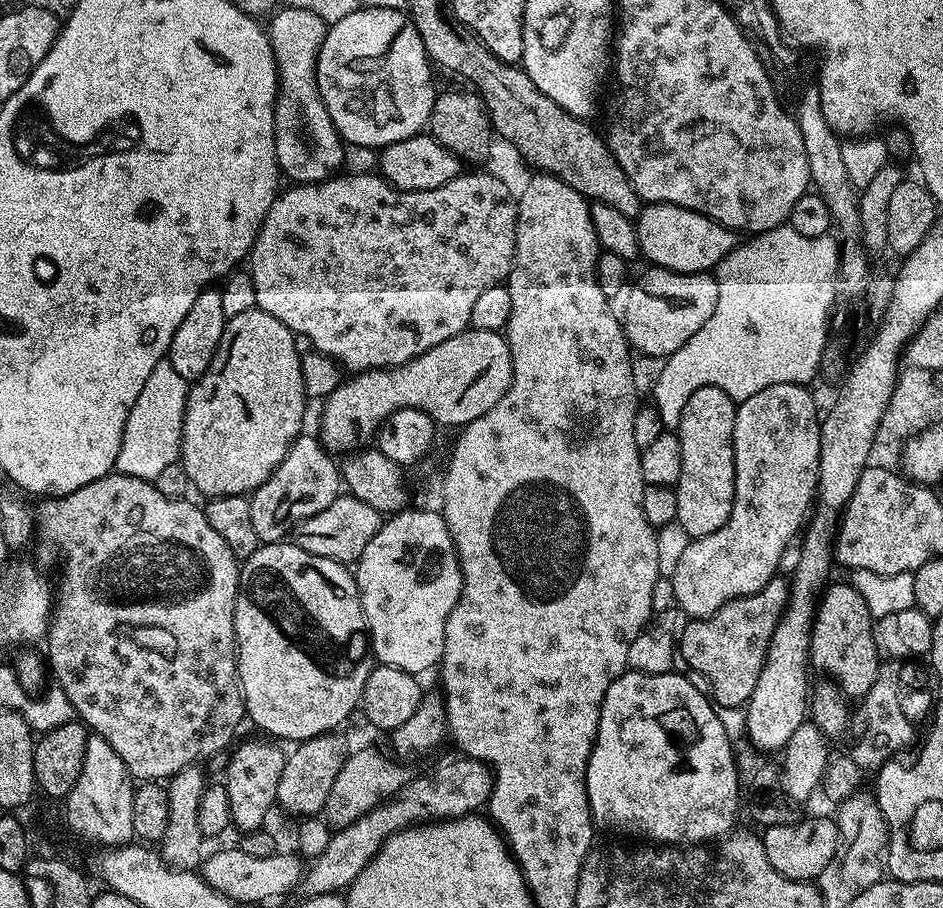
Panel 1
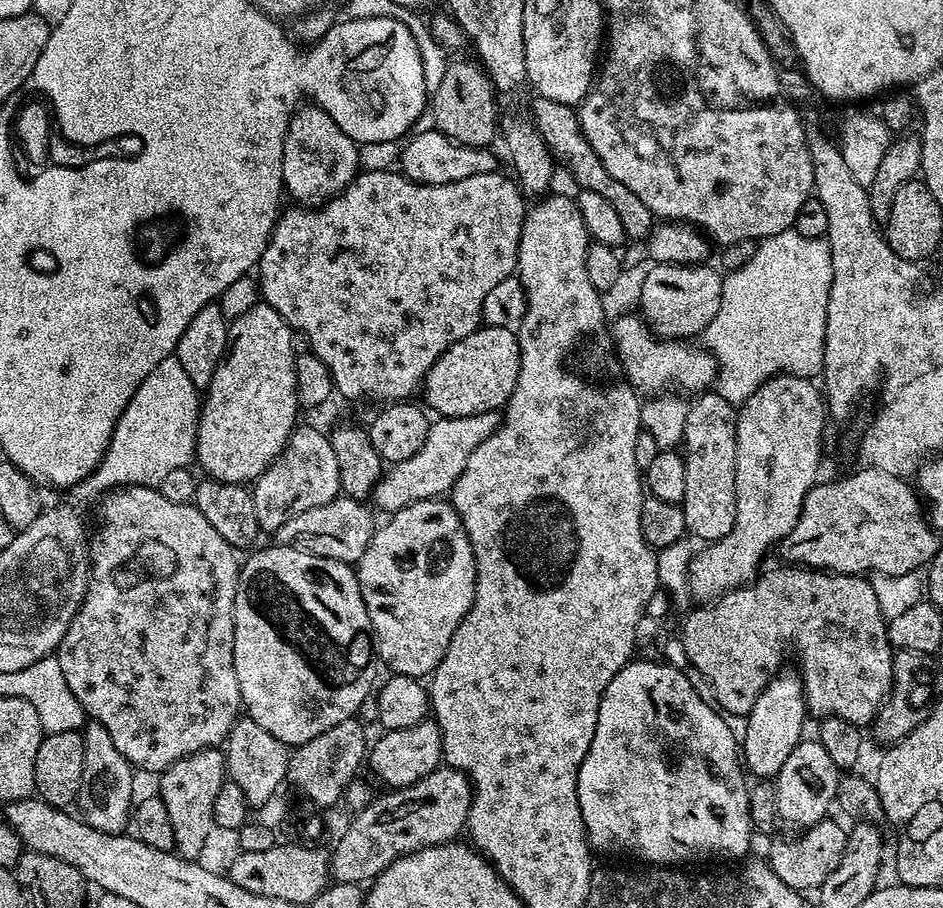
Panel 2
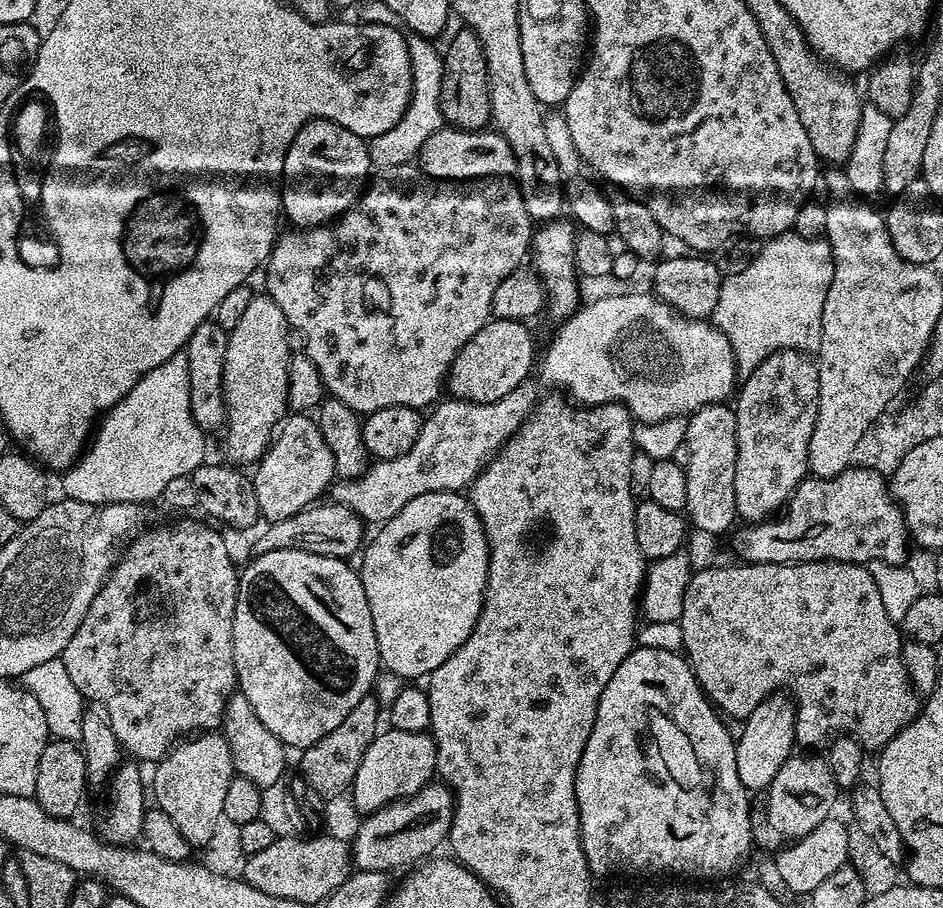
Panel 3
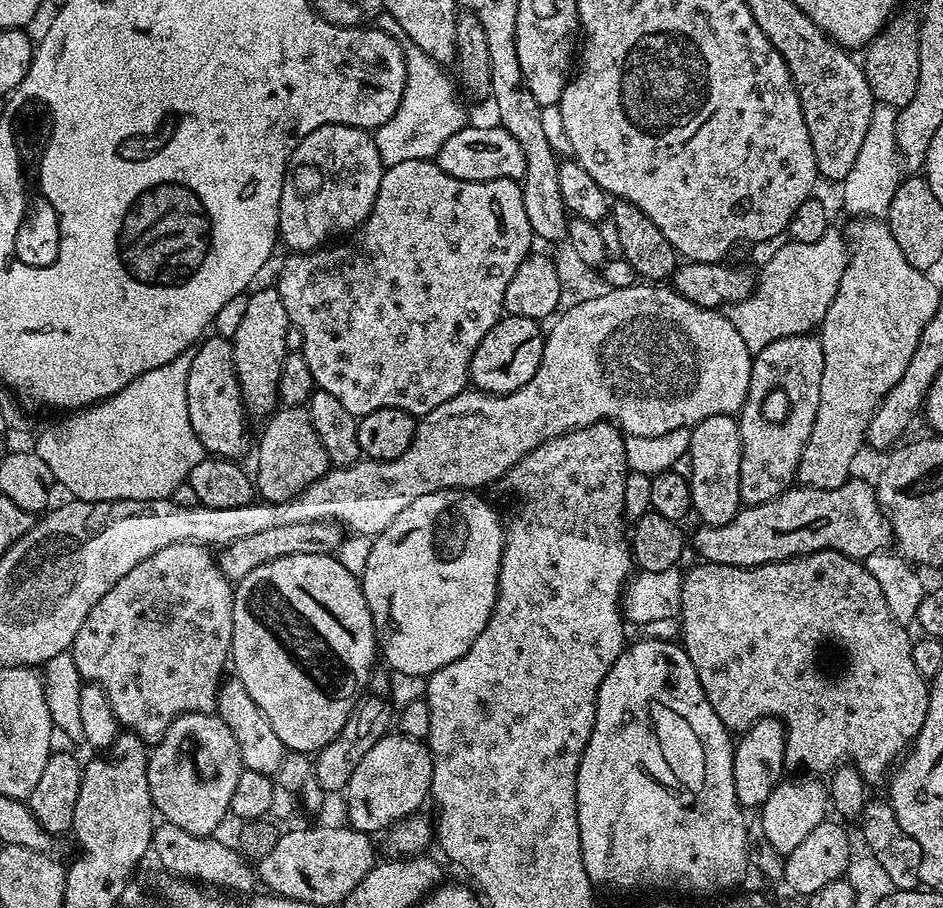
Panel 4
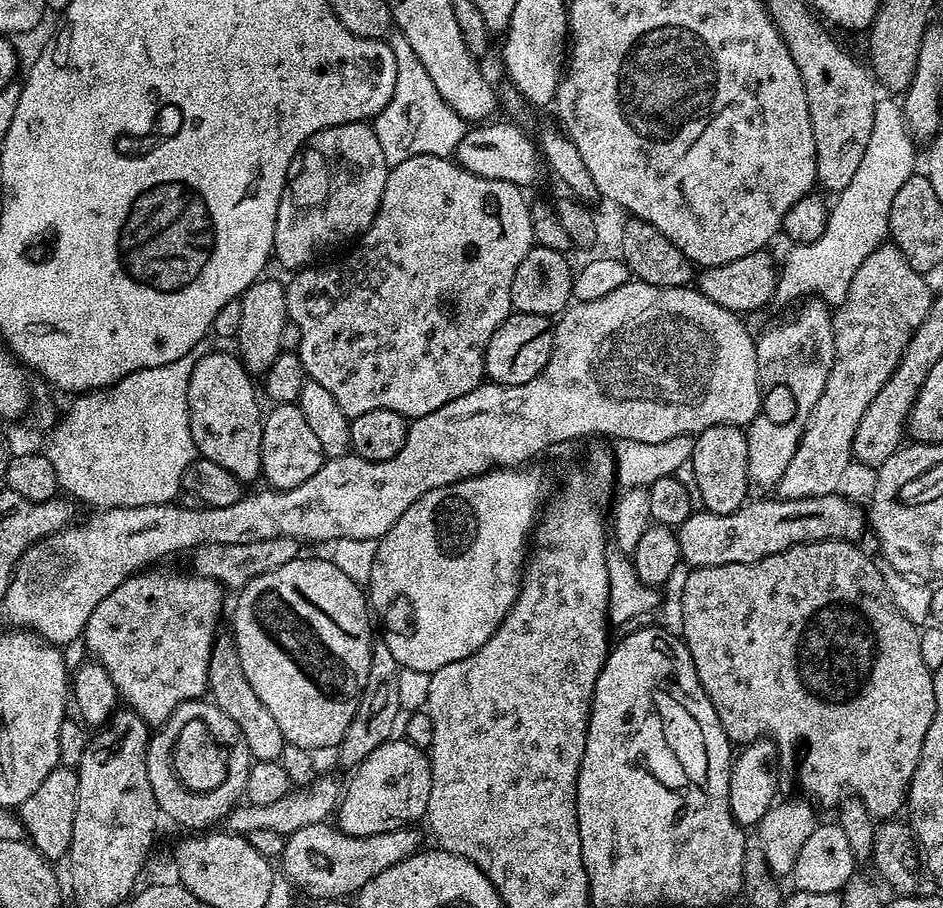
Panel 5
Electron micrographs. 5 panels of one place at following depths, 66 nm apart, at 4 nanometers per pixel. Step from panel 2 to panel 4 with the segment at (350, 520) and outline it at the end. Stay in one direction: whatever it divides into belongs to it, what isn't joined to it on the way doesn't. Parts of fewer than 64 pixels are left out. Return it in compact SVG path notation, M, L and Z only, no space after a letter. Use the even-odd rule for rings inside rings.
M319 520L318 522L294 522L290 526L273 526L270 530L262 530L258 534L250 534L250 538L238 538L232 544L223 545L218 552L218 563L222 574L233 582L238 582L250 574L250 570L258 570L266 562L274 562L274 558L286 558L290 554L332 554L346 539L346 532L335 520Z

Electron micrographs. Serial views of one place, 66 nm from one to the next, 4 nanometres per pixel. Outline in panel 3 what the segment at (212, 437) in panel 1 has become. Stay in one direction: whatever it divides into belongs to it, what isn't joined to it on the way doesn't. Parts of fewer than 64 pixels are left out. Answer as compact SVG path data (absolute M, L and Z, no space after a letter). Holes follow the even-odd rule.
M267 294L253 295L249 308L242 313L238 326L228 332L226 346L226 362L224 363L224 407L226 423L222 429L224 436L224 452L229 461L236 466L255 465L264 456L273 436L276 435L288 407L288 319L282 314L278 302L274 302Z

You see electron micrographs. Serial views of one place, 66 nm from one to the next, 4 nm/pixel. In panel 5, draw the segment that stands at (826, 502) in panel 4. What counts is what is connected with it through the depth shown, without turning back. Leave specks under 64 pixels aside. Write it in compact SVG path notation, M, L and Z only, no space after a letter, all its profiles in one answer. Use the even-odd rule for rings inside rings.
M815 496L793 500L749 499L730 514L714 514L707 510L693 511L686 522L676 529L680 559L689 569L727 564L749 564L770 554L778 554L795 544L809 544L819 540L859 541L866 532L866 512L859 503L844 496Z

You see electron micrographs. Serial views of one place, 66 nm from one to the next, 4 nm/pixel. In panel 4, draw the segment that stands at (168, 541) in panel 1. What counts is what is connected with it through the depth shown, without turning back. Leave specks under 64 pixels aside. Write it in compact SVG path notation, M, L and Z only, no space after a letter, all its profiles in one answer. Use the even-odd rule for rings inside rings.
M178 542L166 546L164 550L158 550L158 554L150 554L130 574L126 574L106 595L90 610L86 622L82 622L82 630L78 630L78 638L74 638L70 649L74 658L74 666L78 666L78 674L81 681L89 684L102 686L106 690L106 698L110 698L110 706L116 715L117 725L121 729L136 733L146 742L155 742L164 735L165 730L174 723L182 714L187 712L210 712L216 711L216 696L220 692L220 686L225 679L224 667L230 664L232 651L232 631L234 630L234 584L222 574L217 557L211 547L190 542Z

